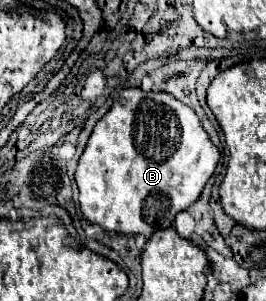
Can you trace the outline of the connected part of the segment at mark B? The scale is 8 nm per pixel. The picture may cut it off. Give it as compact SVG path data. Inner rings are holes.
M124 89L124 91L120 91L120 97L118 97L118 101L114 101L110 111L96 123L96 127L94 127L90 139L88 139L88 145L86 145L86 149L84 149L82 157L80 157L80 163L78 163L78 169L76 169L76 183L78 183L78 189L80 189L82 215L88 219L88 223L100 225L104 231L116 231L116 233L124 233L124 235L142 233L144 237L150 237L158 229L172 227L174 215L178 211L184 211L186 207L190 207L200 197L206 181L212 177L212 173L216 169L218 159L220 159L220 153L218 153L216 145L208 139L208 135L202 129L196 113L188 105L180 103L174 97L136 97L136 89Z

